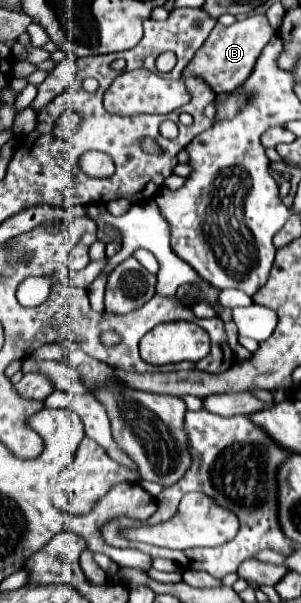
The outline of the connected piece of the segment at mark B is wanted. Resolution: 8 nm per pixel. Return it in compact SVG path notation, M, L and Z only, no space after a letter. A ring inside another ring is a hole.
M247 16L245 20L239 20L231 26L223 26L217 24L209 38L205 40L205 44L199 48L199 52L195 54L195 58L191 60L191 64L187 66L187 76L199 76L203 78L217 94L219 92L233 92L235 88L239 88L247 76L251 74L255 60L259 58L263 46L269 42L273 30L267 22L265 16Z

